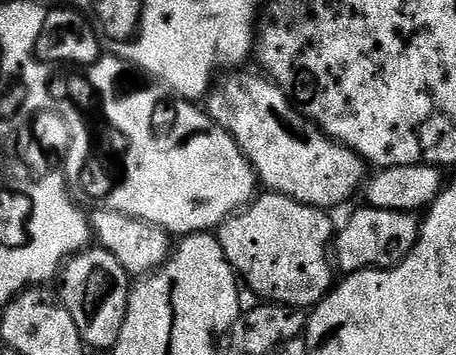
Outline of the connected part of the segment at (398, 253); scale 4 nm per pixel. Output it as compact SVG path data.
M361 206L361 211L356 211L344 223L344 228L337 230L334 235L334 263L337 268L344 270L345 276L350 276L356 271L369 269L387 269L396 267L414 249L420 236L421 220L410 211L391 211L377 207Z

